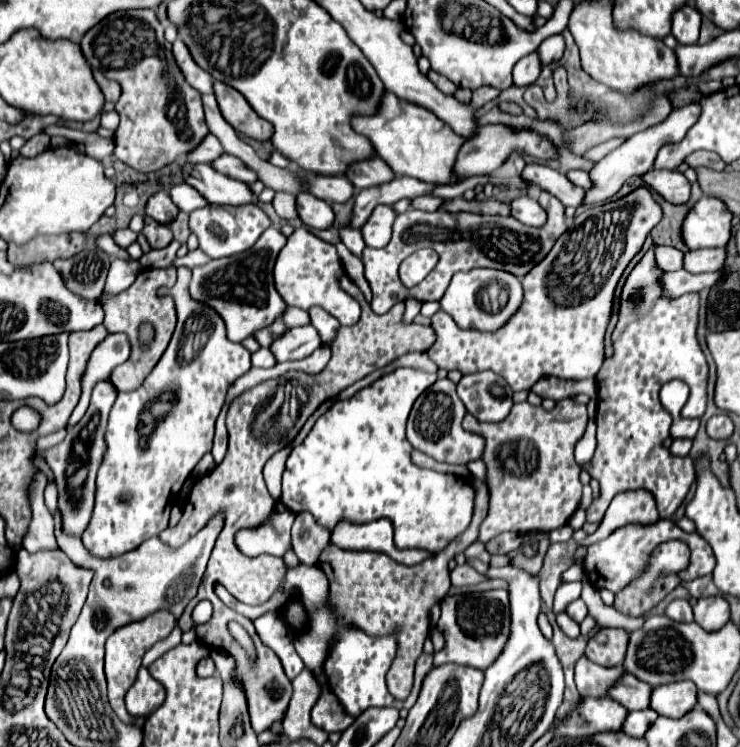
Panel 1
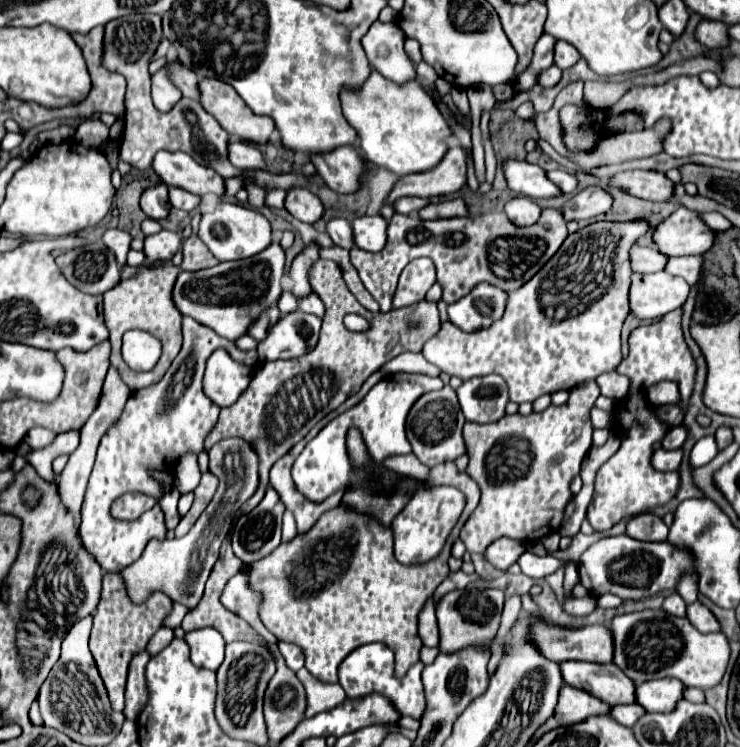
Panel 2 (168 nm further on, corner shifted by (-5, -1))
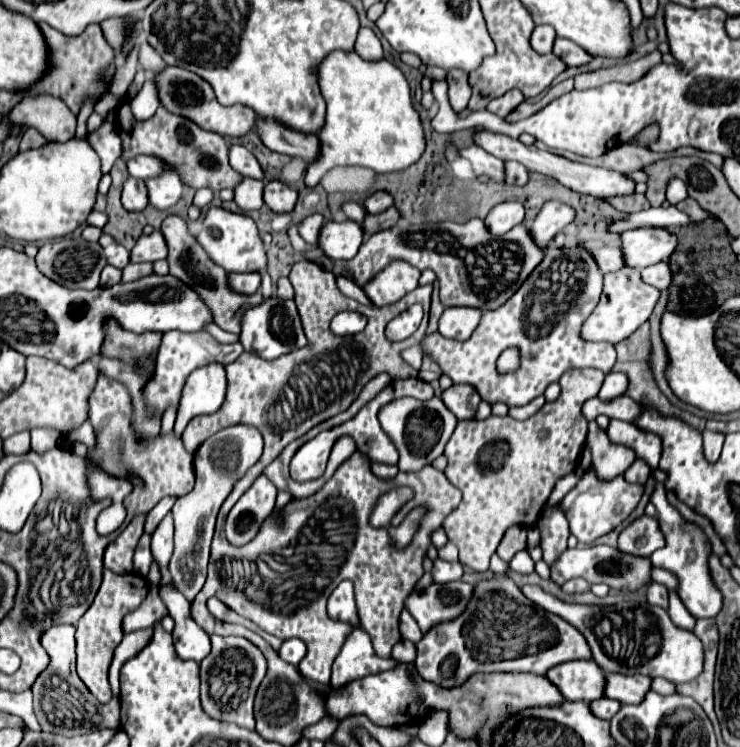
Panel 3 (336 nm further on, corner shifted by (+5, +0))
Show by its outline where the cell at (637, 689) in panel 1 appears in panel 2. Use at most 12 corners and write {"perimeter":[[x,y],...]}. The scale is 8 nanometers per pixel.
{"perimeter":[[562,662],[566,684],[610,706],[634,702],[614,664]]}

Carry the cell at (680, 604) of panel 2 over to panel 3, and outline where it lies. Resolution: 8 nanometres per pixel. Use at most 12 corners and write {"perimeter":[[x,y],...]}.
{"perimeter":[[648,585],[648,603],[668,609],[668,589]]}

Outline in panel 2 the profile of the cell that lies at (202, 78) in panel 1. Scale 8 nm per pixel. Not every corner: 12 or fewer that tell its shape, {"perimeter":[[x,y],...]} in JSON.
{"perimeter":[[166,68],[152,76],[152,100],[168,112],[182,98]]}

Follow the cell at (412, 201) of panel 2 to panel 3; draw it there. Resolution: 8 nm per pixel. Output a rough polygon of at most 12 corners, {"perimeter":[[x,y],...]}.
{"perimeter":[[376,191],[364,201],[368,213],[380,213],[394,205],[394,197]]}

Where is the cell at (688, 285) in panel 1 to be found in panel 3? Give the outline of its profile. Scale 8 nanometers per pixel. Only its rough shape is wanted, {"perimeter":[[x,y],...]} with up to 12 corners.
{"perimeter":[[634,267],[604,275],[584,339],[618,343],[650,319],[660,291]]}

